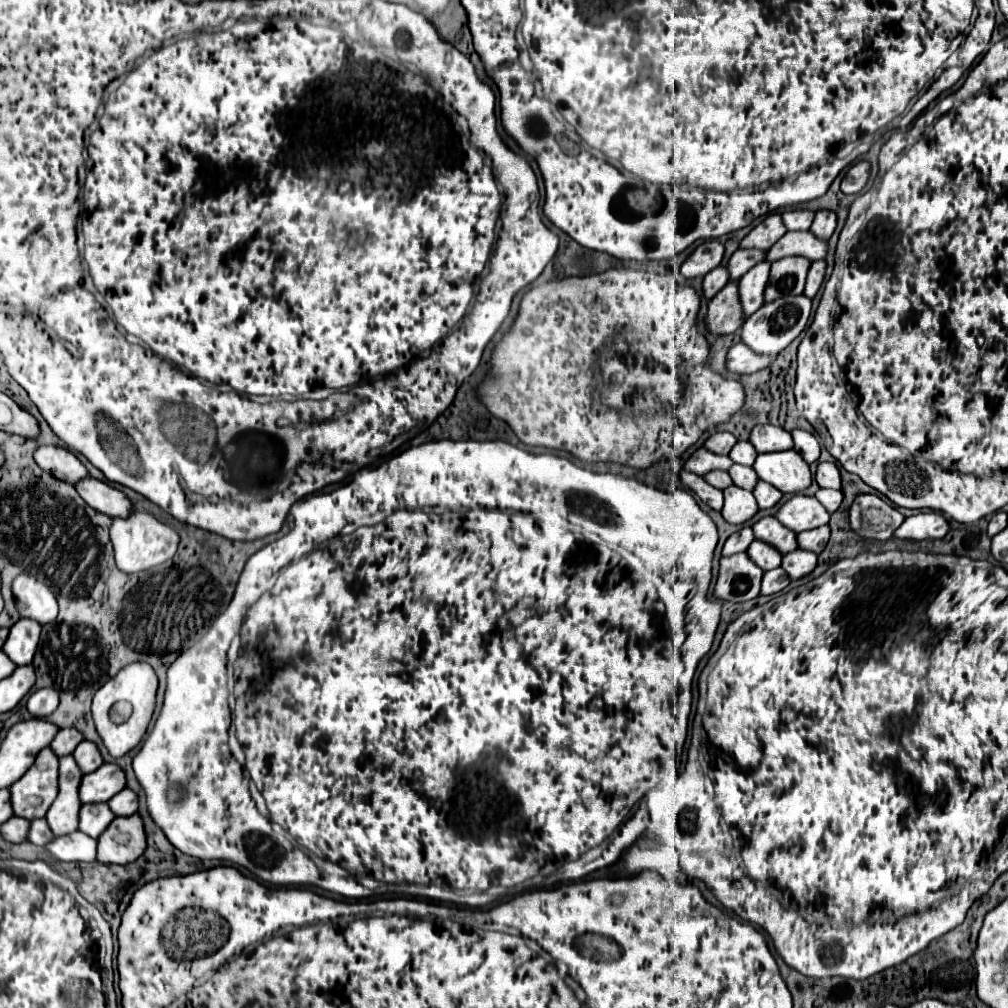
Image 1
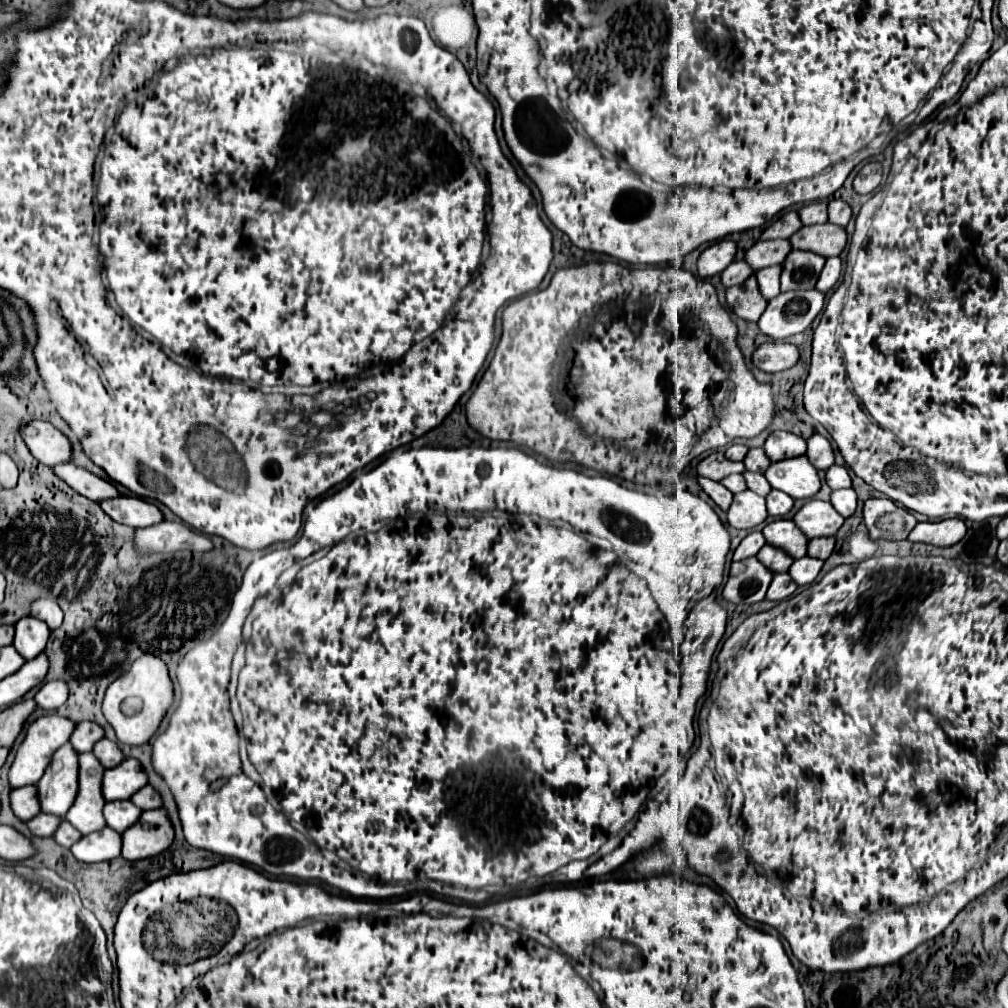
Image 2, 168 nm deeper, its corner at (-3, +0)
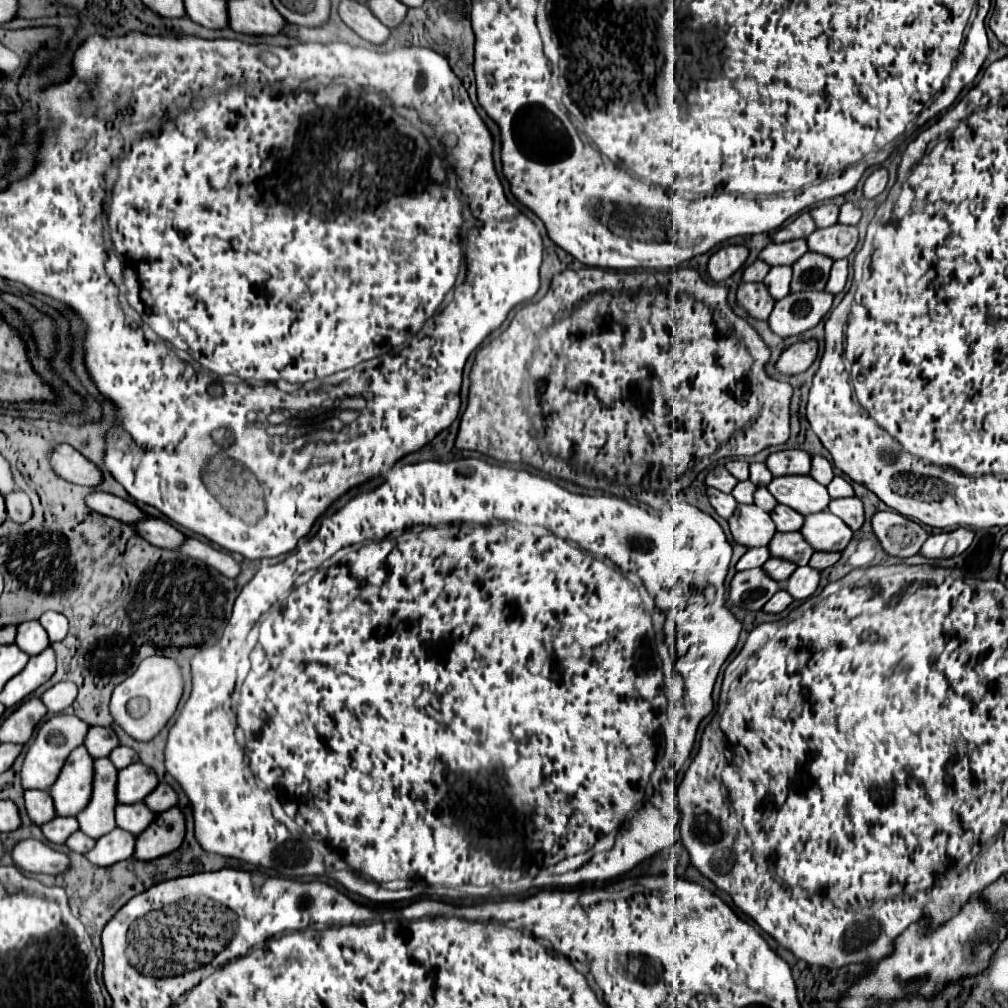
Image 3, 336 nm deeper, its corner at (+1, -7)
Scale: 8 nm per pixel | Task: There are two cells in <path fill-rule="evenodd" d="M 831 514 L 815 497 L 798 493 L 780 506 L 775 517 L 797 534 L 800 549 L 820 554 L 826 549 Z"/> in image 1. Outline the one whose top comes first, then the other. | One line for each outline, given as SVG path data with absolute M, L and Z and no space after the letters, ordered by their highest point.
M798 493L780 506L775 517L796 534L828 525L831 514L815 497Z
M824 525L820 528L800 532L800 534L797 534L798 546L804 551L814 552L818 555L826 549L831 534L830 531L830 527Z

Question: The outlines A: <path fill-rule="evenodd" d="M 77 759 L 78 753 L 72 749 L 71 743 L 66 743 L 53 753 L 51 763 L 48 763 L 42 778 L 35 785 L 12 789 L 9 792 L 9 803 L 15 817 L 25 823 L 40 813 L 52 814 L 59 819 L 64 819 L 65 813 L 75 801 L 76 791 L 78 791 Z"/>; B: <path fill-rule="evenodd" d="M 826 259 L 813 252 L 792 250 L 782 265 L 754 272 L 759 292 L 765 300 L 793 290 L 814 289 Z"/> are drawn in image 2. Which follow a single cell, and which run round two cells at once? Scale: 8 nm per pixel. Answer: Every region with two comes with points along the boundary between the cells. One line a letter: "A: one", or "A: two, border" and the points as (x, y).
A: two, border (34, 785), (35, 800), (40, 812)
B: two, border (782, 265), (779, 270), (780, 292)

